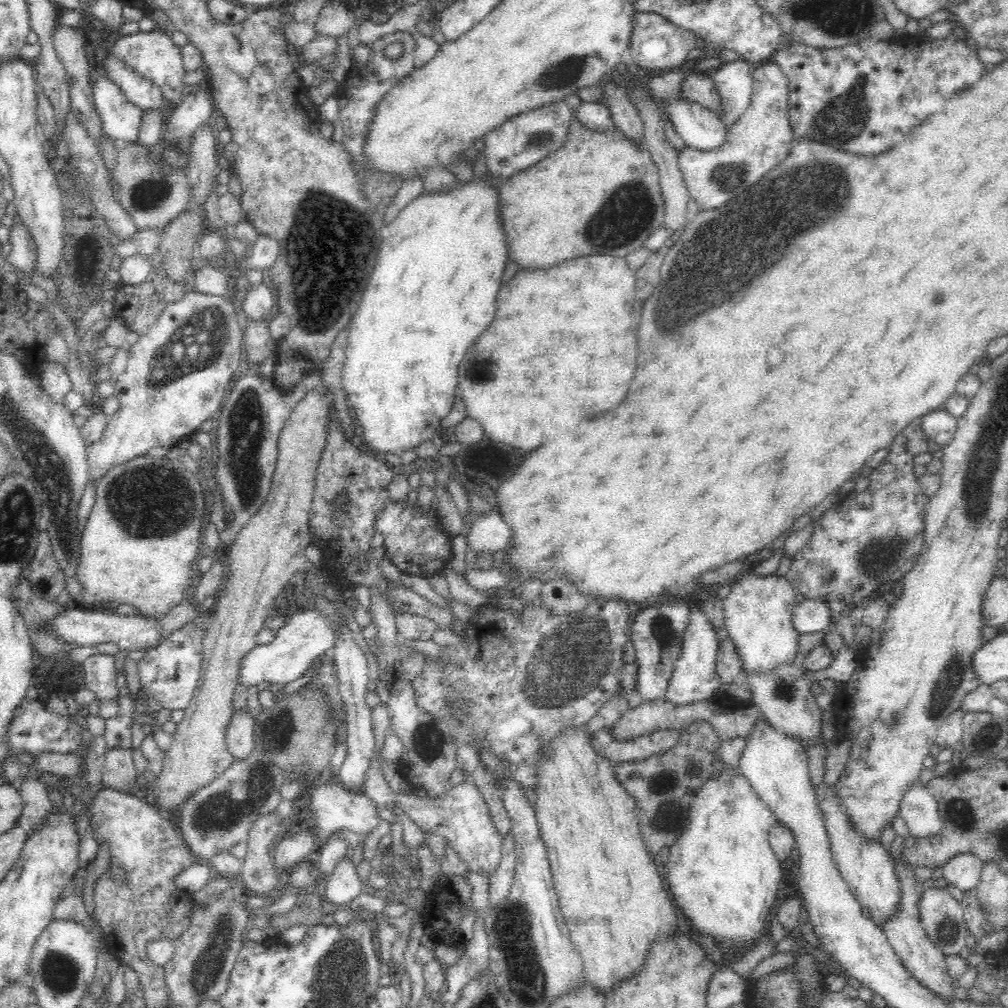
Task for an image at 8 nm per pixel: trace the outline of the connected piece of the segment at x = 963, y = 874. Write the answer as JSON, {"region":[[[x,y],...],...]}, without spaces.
{"region":[[[960,854],[943,866],[942,881],[954,884],[958,890],[975,890],[980,882],[983,862],[972,854]]]}

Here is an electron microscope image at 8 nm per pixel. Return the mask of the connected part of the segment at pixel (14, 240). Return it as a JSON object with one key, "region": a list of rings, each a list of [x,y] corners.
{"region":[[[14,224],[10,230],[10,243],[13,245],[6,258],[7,263],[14,265],[16,269],[35,274],[38,269],[37,245],[24,224]]]}

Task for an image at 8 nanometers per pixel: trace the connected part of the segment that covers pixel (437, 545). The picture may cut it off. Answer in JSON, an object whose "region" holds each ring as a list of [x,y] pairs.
{"region":[[[389,496],[383,503],[384,506],[374,516],[373,527],[376,533],[384,536],[386,558],[392,561],[401,573],[429,578],[444,570],[446,562],[452,562],[452,532],[446,530],[446,524],[436,510],[424,510],[418,504],[410,506],[408,498],[392,499]]]}

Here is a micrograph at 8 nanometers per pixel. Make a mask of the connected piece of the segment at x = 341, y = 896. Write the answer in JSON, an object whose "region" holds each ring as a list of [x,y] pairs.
{"region":[[[344,854],[344,858],[336,864],[333,873],[323,883],[325,885],[324,899],[333,907],[348,905],[367,889],[365,881],[356,872],[354,860],[347,854]]]}

